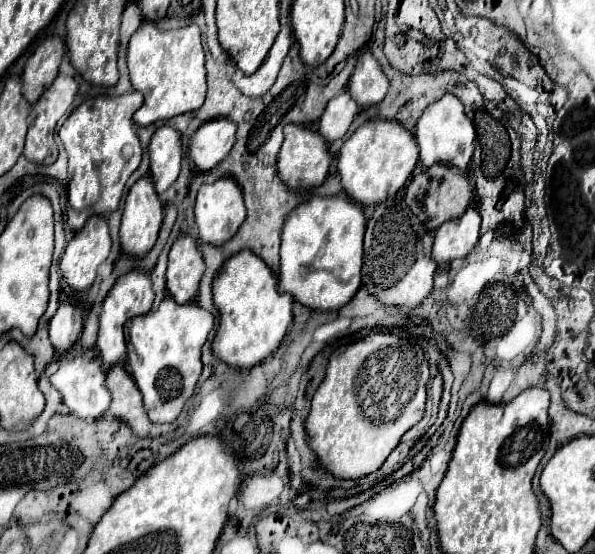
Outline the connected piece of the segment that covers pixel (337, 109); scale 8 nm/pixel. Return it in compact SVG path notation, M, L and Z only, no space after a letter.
M347 90L339 92L325 108L321 120L319 120L319 134L331 144L337 138L343 138L353 122L353 118L357 116L359 106L355 104L355 100L351 98L351 94Z

